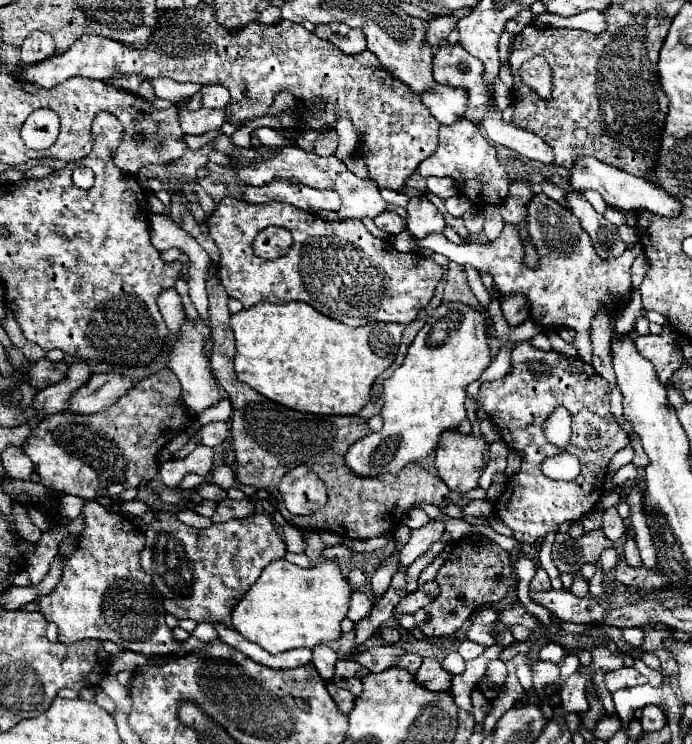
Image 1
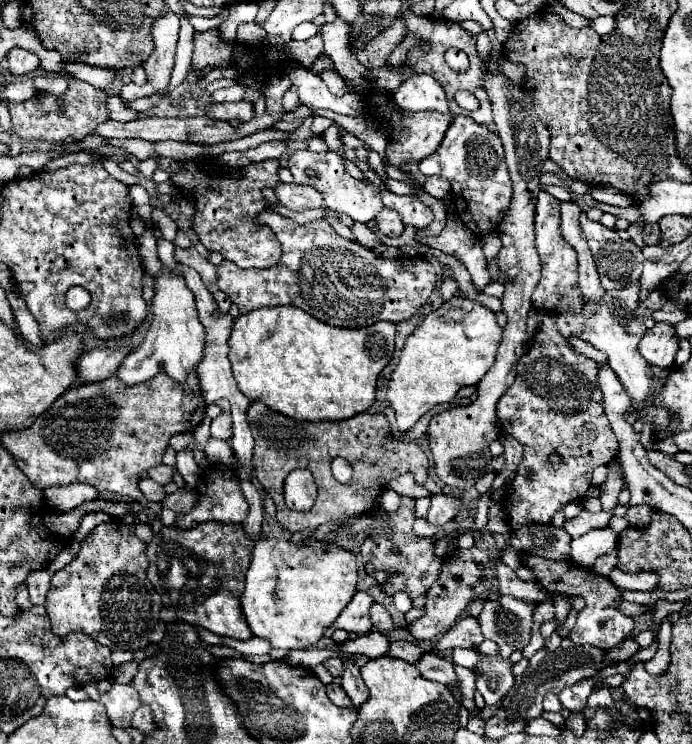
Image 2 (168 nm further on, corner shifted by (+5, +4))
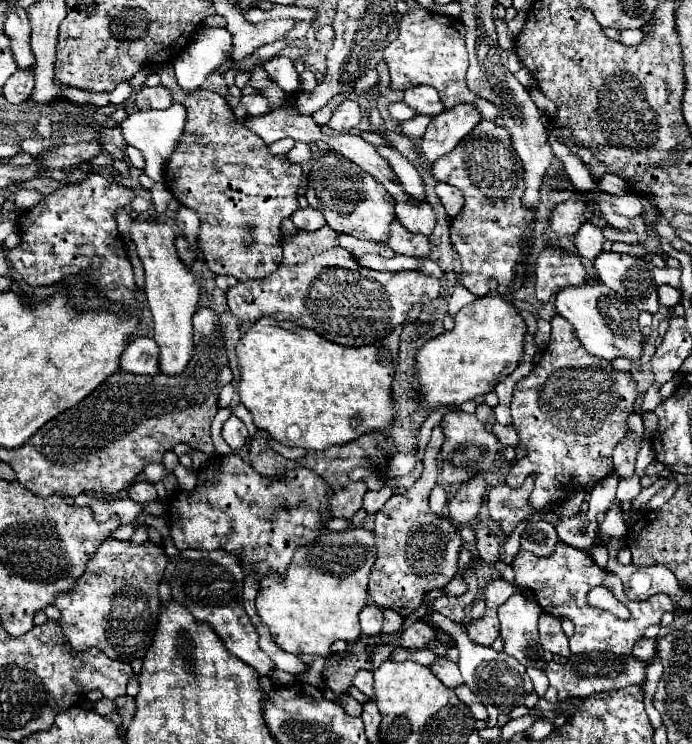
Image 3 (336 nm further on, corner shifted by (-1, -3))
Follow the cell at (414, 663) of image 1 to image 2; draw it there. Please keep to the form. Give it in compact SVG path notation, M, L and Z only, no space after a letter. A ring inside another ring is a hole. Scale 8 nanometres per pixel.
M426 653L424 659L420 663L416 663L416 667L420 669L420 673L426 679L438 681L446 687L460 687L460 681L458 681L456 671L454 671L454 663L446 661L444 657L440 657L436 653Z

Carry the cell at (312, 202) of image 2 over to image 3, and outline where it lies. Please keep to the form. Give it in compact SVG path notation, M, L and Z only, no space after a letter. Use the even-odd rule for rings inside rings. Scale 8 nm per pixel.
M310 206L298 208L290 218L296 224L296 228L302 228L302 230L318 230L318 228L322 228L326 224L324 214L320 210L310 208Z

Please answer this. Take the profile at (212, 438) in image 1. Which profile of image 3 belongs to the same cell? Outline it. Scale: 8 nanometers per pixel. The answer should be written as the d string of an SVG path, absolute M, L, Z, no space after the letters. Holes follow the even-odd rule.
M230 416L226 420L226 424L222 426L222 438L234 448L234 450L240 450L244 446L244 440L248 438L248 430L244 426L244 422L236 416Z

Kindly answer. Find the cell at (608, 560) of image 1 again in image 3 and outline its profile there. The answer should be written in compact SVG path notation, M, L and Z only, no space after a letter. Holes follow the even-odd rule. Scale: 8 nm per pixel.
M614 500L614 504L610 506L610 510L606 512L606 518L604 522L598 526L598 530L608 536L608 538L618 538L622 540L626 536L626 524L622 520L622 508L620 508L620 502Z

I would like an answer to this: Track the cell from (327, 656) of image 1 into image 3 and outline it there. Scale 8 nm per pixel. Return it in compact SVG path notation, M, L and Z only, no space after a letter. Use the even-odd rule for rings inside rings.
M358 670L356 676L354 676L354 686L356 686L362 694L374 698L374 690L372 690L372 672L370 672L370 670Z

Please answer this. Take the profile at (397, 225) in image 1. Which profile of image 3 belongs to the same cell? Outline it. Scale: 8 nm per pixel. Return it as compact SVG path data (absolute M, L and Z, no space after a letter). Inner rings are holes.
M398 220L390 224L388 246L396 254L404 254L404 256L430 256L428 237L422 234L410 234Z

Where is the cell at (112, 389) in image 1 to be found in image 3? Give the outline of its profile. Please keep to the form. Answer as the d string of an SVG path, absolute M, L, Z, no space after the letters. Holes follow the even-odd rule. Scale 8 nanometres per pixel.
M134 222L130 228L130 236L136 244L146 272L146 298L154 318L154 340L160 348L160 374L182 374L194 352L192 316L200 300L200 280L178 258L174 248L176 234L172 232L172 228L154 222Z

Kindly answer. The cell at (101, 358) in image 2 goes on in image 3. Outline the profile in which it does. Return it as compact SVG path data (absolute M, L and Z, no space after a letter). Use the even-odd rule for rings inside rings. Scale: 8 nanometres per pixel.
M134 338L120 356L120 370L128 374L158 374L158 344L152 338Z

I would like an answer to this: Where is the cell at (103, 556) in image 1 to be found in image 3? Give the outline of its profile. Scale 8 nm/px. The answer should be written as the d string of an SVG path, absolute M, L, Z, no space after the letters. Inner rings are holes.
M130 540L102 542L94 558L86 564L86 570L70 594L58 594L56 608L60 610L60 626L64 638L74 650L100 648L112 660L132 662L134 658L144 658L146 650L152 646L154 628L158 626L160 614L160 594L158 584L168 558L162 546L152 542L134 544Z

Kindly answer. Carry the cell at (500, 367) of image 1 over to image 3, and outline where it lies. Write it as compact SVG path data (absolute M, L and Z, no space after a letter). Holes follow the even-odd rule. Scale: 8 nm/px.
M442 426L432 428L432 438L424 454L424 472L420 480L408 488L406 494L394 494L380 512L376 512L374 538L376 538L376 562L370 572L370 596L380 608L391 608L408 616L418 610L422 596L434 588L442 588L456 574L458 552L462 540L458 528L448 518L440 518L430 512L428 496L436 486L436 456L444 442Z

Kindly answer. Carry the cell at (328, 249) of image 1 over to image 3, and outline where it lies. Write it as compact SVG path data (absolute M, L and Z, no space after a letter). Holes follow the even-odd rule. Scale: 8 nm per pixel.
M322 226L322 230L316 230L314 234L306 230L296 230L296 234L284 234L282 248L284 258L282 266L278 266L276 272L272 272L264 280L238 282L226 292L230 312L236 314L242 322L256 322L262 316L270 316L278 320L290 320L302 328L316 330L318 334L336 344L364 346L388 336L396 326L406 322L406 316L414 304L426 304L438 298L440 292L440 280L422 272L376 272L360 266L352 254L338 246L338 234L336 230L330 230L330 226Z

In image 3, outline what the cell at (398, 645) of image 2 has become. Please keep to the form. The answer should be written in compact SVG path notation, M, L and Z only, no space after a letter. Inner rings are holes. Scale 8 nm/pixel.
M438 656L434 660L434 664L430 666L430 670L438 676L438 680L442 680L448 688L456 688L458 684L462 684L462 676L460 676L460 670L458 670L458 664L448 660L446 656Z

